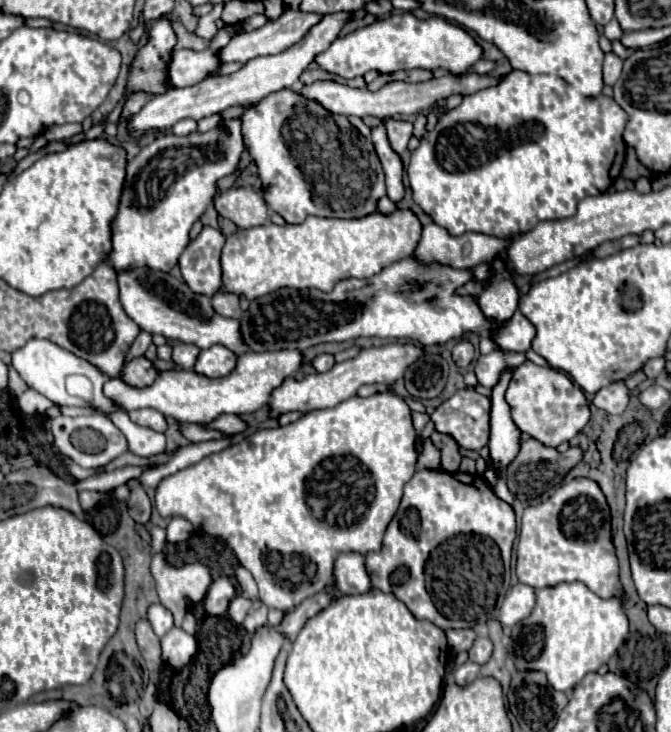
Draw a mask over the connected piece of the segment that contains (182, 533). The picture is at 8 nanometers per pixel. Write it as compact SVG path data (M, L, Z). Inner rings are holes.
M173 518L166 527L166 541L170 543L185 542L194 533L194 527L184 518Z

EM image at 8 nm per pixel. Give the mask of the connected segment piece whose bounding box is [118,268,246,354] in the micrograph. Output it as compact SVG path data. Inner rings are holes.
M130 268L118 272L118 288L124 312L142 330L150 334L162 334L168 340L192 342L200 348L222 344L236 354L246 352L246 346L240 338L240 322L218 316L210 304L210 298L190 292L190 286L184 280L178 280L168 272L154 272L152 268Z

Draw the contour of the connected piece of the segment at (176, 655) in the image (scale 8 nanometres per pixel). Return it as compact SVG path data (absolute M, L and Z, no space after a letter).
M176 626L166 636L162 636L160 642L162 642L162 660L172 668L186 666L198 648L196 638Z

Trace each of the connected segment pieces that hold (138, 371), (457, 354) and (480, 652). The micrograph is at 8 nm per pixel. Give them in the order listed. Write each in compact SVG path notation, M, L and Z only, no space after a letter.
M142 356L142 358L134 358L128 364L124 364L124 368L120 370L120 376L132 388L146 388L146 386L154 384L158 372L152 366L152 362Z
M462 338L456 346L454 346L454 350L452 350L452 358L454 358L454 362L460 366L460 368L466 368L472 360L474 360L474 346L472 346L472 342L468 340L468 338Z
M478 636L478 638L474 640L474 644L472 644L472 648L468 650L470 660L476 662L476 664L488 662L490 654L492 654L492 640L490 640L488 636Z

